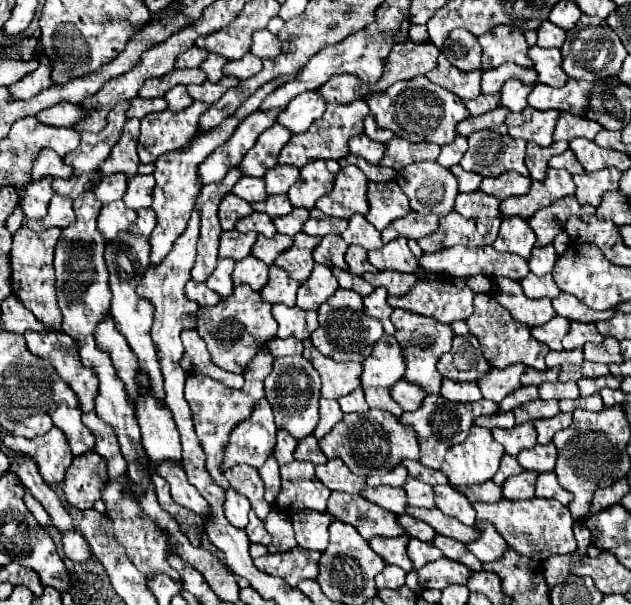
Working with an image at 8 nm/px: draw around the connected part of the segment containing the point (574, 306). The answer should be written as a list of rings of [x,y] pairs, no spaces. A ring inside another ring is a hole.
[[[561,292],[557,298],[553,298],[553,308],[559,316],[567,318],[567,320],[585,320],[585,322],[599,322],[599,320],[609,320],[615,312],[613,310],[593,310],[587,308],[583,302],[579,302],[573,294]]]

